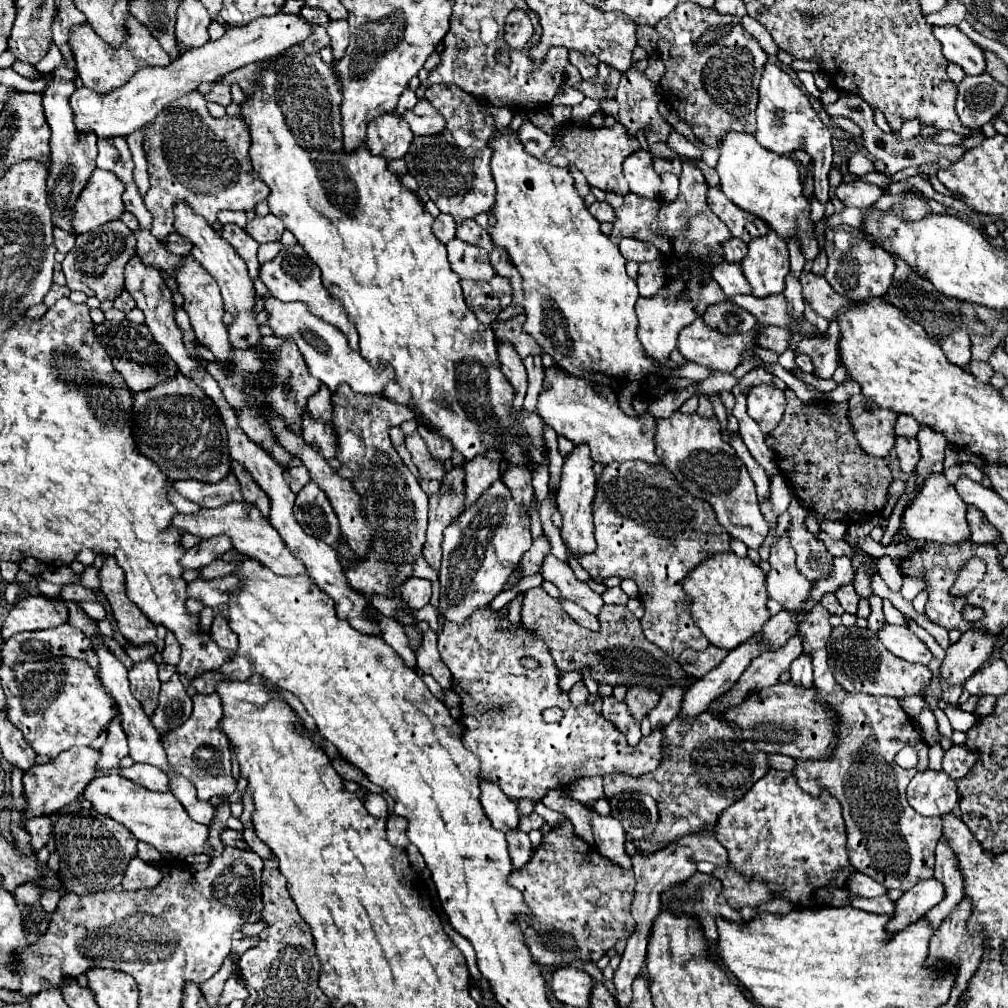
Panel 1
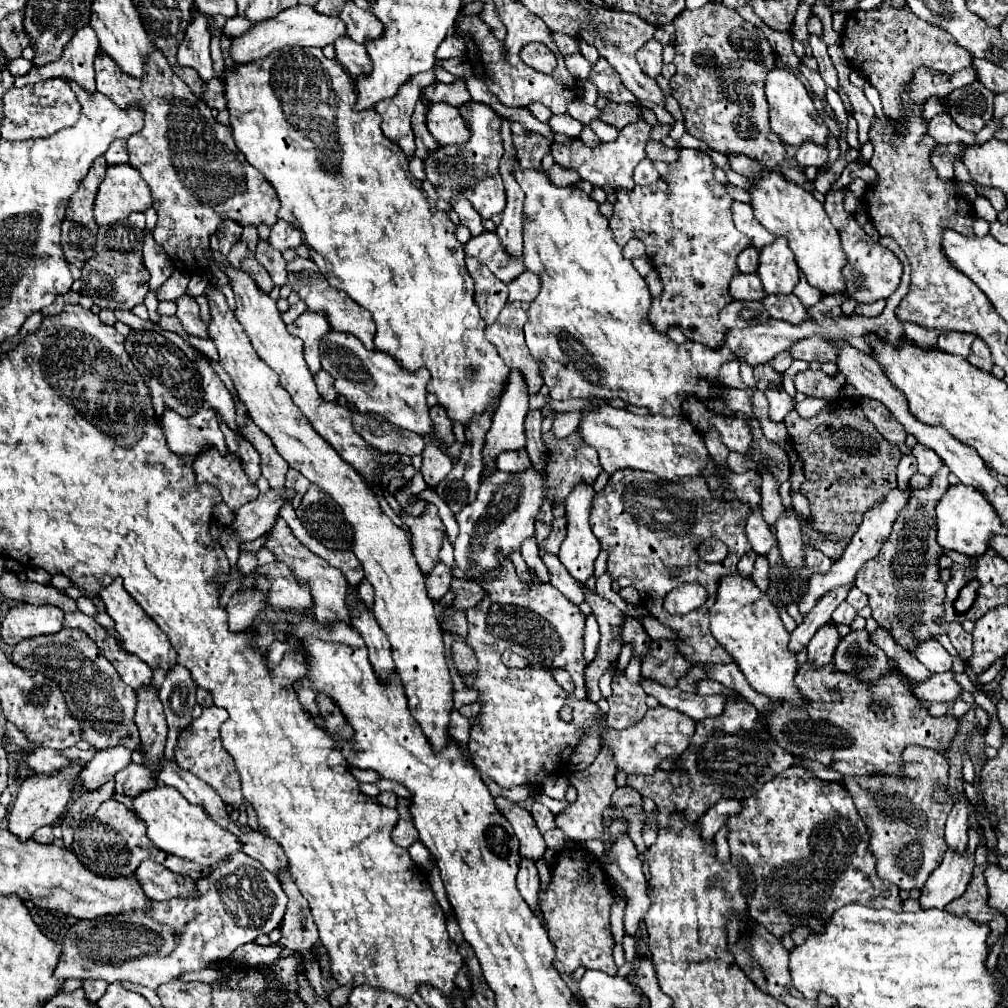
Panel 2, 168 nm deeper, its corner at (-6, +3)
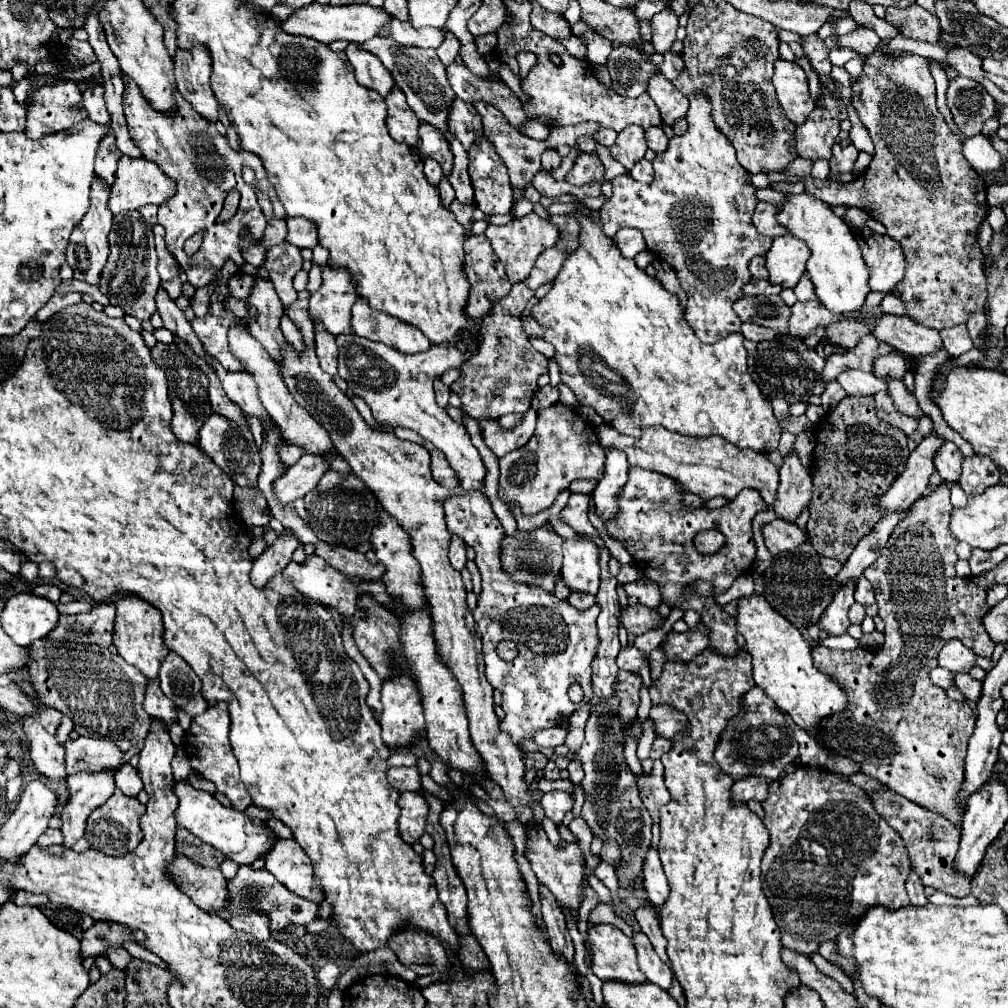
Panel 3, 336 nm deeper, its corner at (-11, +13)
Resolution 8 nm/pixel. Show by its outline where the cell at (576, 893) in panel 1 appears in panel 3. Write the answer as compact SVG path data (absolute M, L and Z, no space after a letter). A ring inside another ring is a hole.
M593 925L587 929L589 935L589 949L591 949L591 969L593 973L607 981L607 979L619 979L627 983L643 983L645 977L637 967L637 951L629 937L625 937L617 927L613 925Z

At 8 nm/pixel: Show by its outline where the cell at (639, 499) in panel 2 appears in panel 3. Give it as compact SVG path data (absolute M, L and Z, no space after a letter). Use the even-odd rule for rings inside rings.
M631 467L627 485L623 487L623 493L619 493L619 513L611 521L605 521L607 535L619 541L633 557L633 563L641 571L645 571L645 577L651 577L651 581L659 585L663 603L667 603L671 609L693 609L701 615L701 623L711 629L709 647L715 653L719 653L721 657L735 657L741 651L735 641L735 619L723 609L723 605L715 601L715 595L725 593L739 573L751 569L757 551L753 541L753 517L759 511L765 511L767 505L763 505L763 499L759 497L759 493L755 493L755 489L743 489L743 493L735 497L735 501L721 509L691 509L683 503L683 495L685 493L679 493L679 485L675 485L671 477ZM701 529L721 531L727 539L725 547L715 555L697 553L693 539ZM695 579L707 579L709 583L713 583L715 595L685 597L683 587L693 583Z

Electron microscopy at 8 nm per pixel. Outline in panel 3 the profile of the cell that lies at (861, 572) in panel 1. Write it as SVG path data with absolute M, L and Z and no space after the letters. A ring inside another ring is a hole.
M941 483L939 487L935 487L935 491L933 491L931 495L917 499L917 501L911 505L909 513L903 517L903 521L895 527L893 537L889 539L891 545L887 545L887 547L883 549L881 557L879 557L873 565L869 565L869 567L865 569L865 573L863 573L863 575L867 577L867 581L873 585L873 589L875 589L877 605L879 605L879 617L885 621L885 643L883 643L883 647L879 647L879 649L875 649L875 651L871 651L871 649L833 651L833 649L827 649L827 647L823 647L823 645L815 645L813 651L811 651L811 655L813 655L815 667L817 667L821 673L825 673L827 677L831 675L831 679L835 679L835 681L841 685L841 689L847 693L847 699L849 699L849 701L847 701L847 709L843 709L843 713L835 713L835 715L823 719L823 723L821 723L821 727L819 727L819 739L821 739L829 749L833 749L837 755L843 755L843 757L853 759L853 761L859 765L859 771L861 771L861 773L865 773L865 775L869 775L869 777L881 781L881 783L887 785L889 789L895 789L895 793L899 793L899 795L903 795L903 797L907 797L907 799L911 799L911 801L915 801L915 803L919 803L919 805L923 805L923 807L935 811L935 813L941 813L943 817L947 817L949 821L953 821L953 823L957 825L957 823L961 821L963 809L957 809L955 793L959 791L961 781L963 781L963 759L965 759L965 753L967 753L967 741L969 741L969 737L973 735L975 717L973 717L973 711L971 711L971 707L969 707L967 703L955 703L955 701L951 701L951 699L945 695L945 691L943 691L941 687L933 685L933 683L929 681L929 671L931 671L933 667L937 667L937 653L939 653L941 645L943 645L945 641L949 641L949 639L959 639L965 647L969 647L973 653L983 655L983 657L991 657L995 645L993 645L993 641L989 639L989 635L987 635L987 631L983 629L983 623L981 623L983 615L989 611L989 607L987 607L987 603L985 603L987 593L985 593L981 587L977 587L975 583L971 583L969 579L957 577L955 571L955 564L957 562L955 548L957 546L957 541L953 539L949 530L949 515L951 515L951 509L953 509L953 505L949 503L949 485L947 485L947 483Z

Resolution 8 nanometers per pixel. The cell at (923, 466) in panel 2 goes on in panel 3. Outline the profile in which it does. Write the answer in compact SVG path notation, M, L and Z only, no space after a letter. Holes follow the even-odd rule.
M943 441L943 449L939 449L939 453L935 453L935 469L947 483L959 481L961 461L963 461L963 453L951 441Z

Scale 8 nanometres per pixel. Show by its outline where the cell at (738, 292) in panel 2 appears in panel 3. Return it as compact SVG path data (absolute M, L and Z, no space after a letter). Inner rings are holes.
M751 279L745 287L743 287L743 295L779 295L781 287L779 285L771 285L767 279Z

